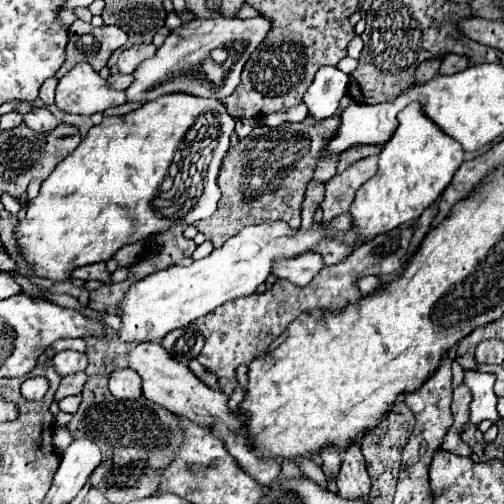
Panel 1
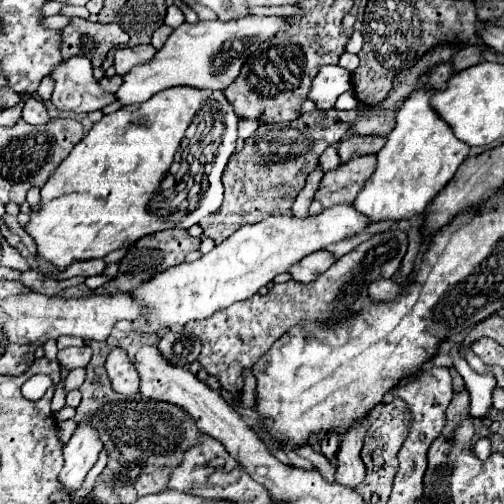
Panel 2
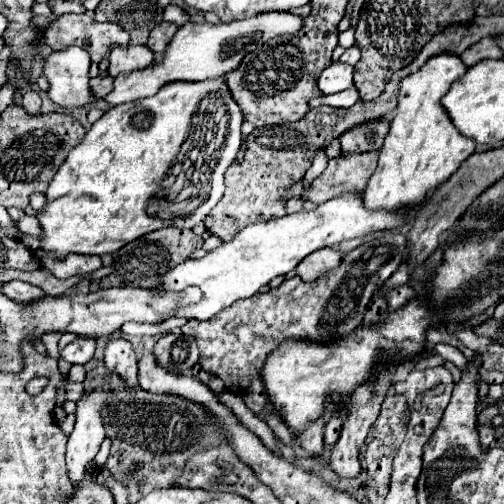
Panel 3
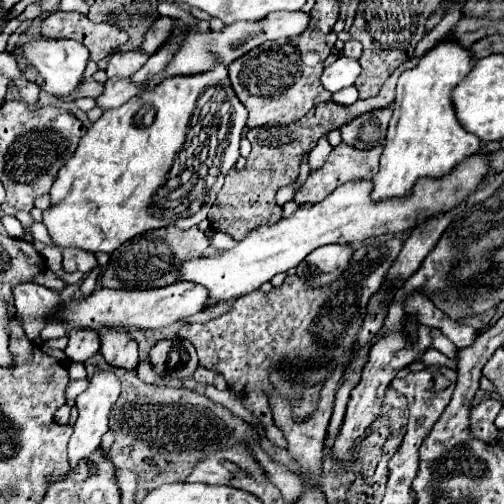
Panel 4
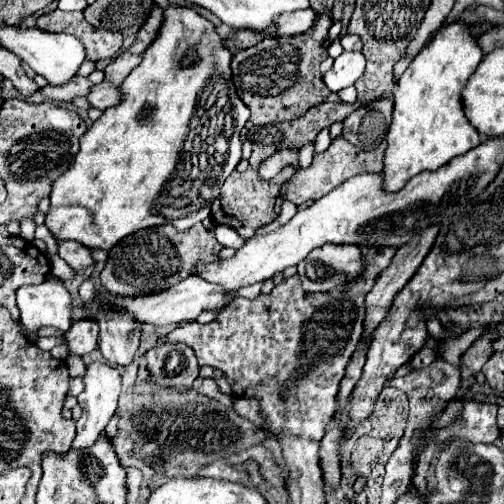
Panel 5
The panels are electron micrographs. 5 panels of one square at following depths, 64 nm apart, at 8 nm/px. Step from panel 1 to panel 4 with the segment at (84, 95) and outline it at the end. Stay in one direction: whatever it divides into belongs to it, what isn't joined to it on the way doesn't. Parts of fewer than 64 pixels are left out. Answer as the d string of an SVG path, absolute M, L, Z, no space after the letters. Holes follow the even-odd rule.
M40 36L22 44L20 48L16 48L16 52L22 54L28 60L28 64L32 64L38 70L38 74L44 78L44 90L54 96L62 96L76 90L88 62L88 50L76 40L44 40L44 36Z

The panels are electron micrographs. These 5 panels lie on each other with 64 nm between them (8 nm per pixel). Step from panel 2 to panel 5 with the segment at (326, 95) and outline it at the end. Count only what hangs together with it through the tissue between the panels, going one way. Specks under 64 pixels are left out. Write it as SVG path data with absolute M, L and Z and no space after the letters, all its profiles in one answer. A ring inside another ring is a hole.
M342 52L336 60L334 66L324 74L324 84L332 92L340 92L342 88L352 86L366 68L366 58L362 52Z

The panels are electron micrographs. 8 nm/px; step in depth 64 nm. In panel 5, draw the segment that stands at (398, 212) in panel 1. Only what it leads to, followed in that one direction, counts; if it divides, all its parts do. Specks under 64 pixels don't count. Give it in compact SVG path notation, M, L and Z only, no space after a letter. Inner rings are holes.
M452 22L440 26L438 32L432 34L430 42L422 48L422 52L410 62L398 82L398 88L394 88L394 118L386 136L388 148L384 156L384 190L398 192L412 176L424 170L436 170L450 162L454 156L460 156L480 144L480 132L470 124L470 120L466 120L462 90L482 58L484 52L478 44L478 38L472 34L472 26L468 22Z

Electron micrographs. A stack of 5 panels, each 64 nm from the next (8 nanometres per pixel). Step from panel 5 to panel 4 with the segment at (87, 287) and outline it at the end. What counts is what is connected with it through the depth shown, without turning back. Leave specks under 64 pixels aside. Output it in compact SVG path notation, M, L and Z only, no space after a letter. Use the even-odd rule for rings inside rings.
M97 267L89 273L87 278L83 280L83 283L80 286L80 290L82 291L85 297L89 296L94 291L97 279L104 270L105 270L104 267L102 268Z

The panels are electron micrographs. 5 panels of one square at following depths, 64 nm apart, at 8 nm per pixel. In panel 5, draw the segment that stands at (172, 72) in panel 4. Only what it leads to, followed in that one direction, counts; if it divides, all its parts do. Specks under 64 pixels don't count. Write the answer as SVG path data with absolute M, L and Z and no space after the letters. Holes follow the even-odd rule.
M304 8L304 10L282 14L282 16L276 18L276 24L278 24L276 36L302 34L302 32L306 32L314 24L314 18L316 18L316 12L312 8ZM236 30L236 34L230 38L230 40L226 40L226 46L232 50L232 54L236 52L236 50L242 50L242 48L250 48L250 46L254 46L254 44L258 44L260 42L260 34L256 34L256 32L250 32L250 30Z

